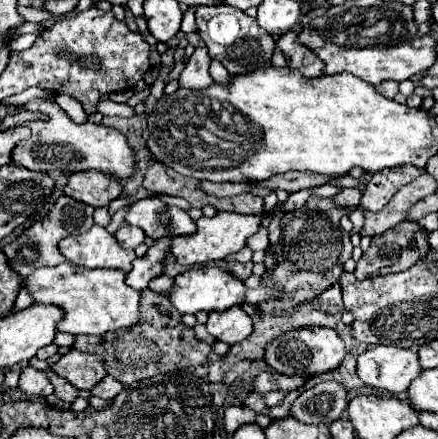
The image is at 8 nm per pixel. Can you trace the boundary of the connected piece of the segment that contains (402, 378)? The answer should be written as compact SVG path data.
M370 346L358 358L356 366L356 374L366 386L390 394L406 392L420 370L416 350L404 350L398 346Z

